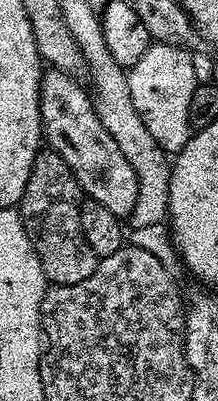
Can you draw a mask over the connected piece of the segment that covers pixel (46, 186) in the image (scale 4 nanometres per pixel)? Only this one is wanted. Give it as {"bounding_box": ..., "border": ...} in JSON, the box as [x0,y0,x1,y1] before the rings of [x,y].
{"bounding_box":[17,151,95,285],"border":[[[41,151],[36,155],[33,171],[29,171],[29,183],[25,183],[23,198],[17,208],[25,231],[41,259],[43,274],[51,285],[81,283],[81,279],[89,279],[95,270],[95,252],[89,243],[85,243],[85,235],[81,231],[84,200],[83,189],[61,155],[50,151]]]}

